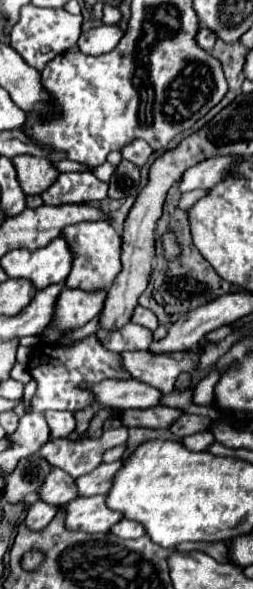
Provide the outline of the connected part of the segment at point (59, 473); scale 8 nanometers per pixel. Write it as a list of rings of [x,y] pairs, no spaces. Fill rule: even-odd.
[[[56,469],[48,475],[48,479],[44,481],[46,485],[40,487],[38,495],[44,497],[46,503],[52,505],[66,505],[70,499],[78,499],[78,491],[74,489],[74,479],[70,475],[66,475],[62,469]]]

